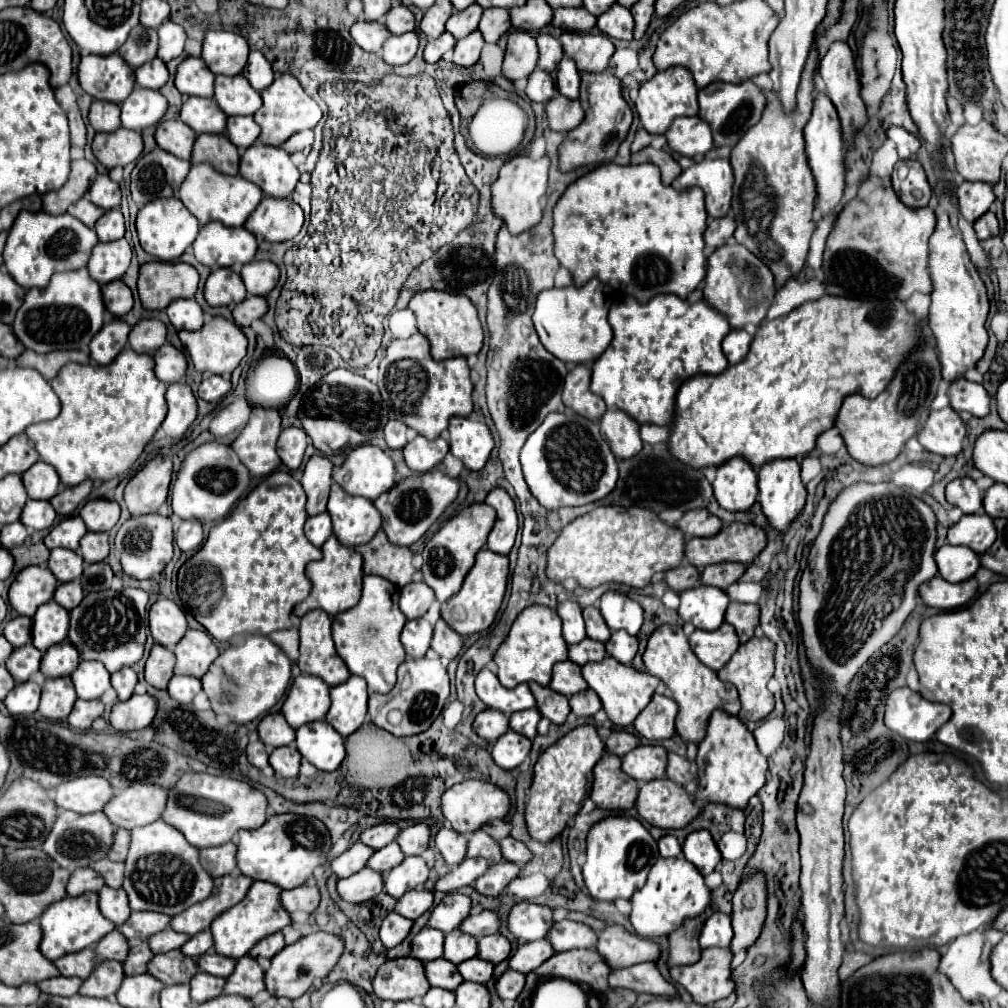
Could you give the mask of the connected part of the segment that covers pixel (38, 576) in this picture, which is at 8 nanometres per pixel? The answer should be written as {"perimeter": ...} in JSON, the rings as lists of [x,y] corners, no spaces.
{"perimeter":[[[31,565],[17,573],[15,581],[9,587],[9,603],[11,607],[25,617],[33,617],[37,607],[53,599],[53,591],[57,587],[57,579],[49,569]]]}

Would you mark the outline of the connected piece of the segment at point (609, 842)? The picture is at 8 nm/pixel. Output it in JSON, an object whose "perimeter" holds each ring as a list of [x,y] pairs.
{"perimeter":[[[619,815],[605,817],[595,823],[587,835],[587,861],[583,865],[585,887],[589,895],[599,901],[631,899],[631,895],[645,885],[647,873],[657,859],[657,841],[639,819]]]}

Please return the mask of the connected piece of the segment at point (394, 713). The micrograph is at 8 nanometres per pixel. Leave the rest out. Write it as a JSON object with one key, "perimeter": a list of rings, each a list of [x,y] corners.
{"perimeter":[[[413,659],[403,661],[397,669],[397,683],[387,695],[369,695],[369,719],[377,727],[393,733],[395,737],[411,737],[423,733],[441,713],[449,697],[449,677],[441,659]]]}

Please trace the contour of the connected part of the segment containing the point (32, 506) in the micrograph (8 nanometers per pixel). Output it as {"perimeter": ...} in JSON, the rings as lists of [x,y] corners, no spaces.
{"perimeter":[[[29,499],[25,503],[25,507],[23,507],[21,523],[25,527],[29,527],[31,531],[43,531],[43,529],[49,529],[55,523],[55,517],[57,517],[57,513],[53,511],[49,501],[33,501],[33,499]]]}

